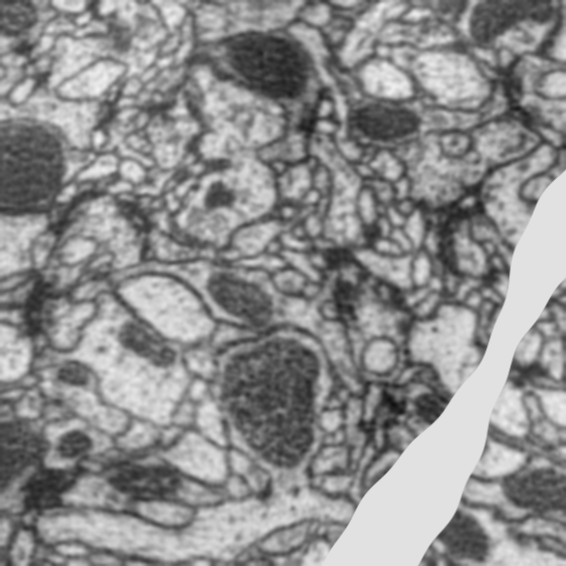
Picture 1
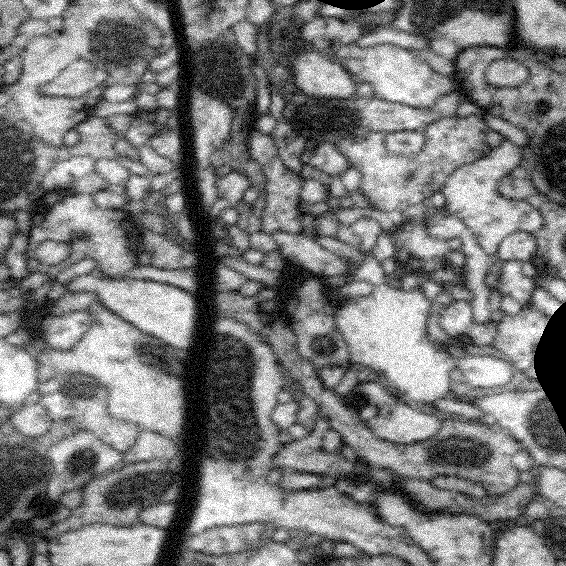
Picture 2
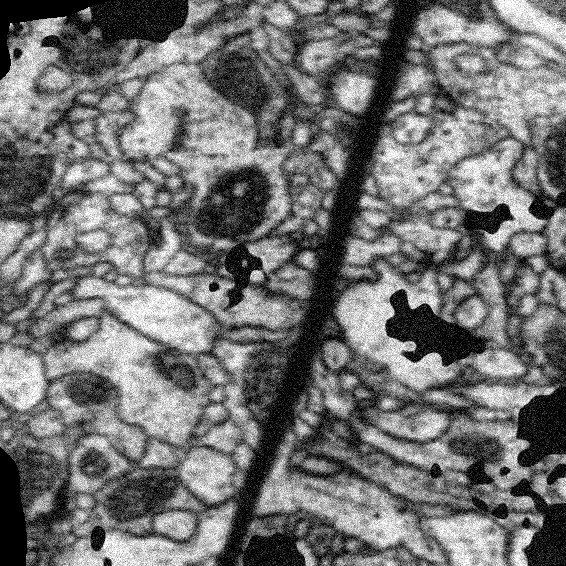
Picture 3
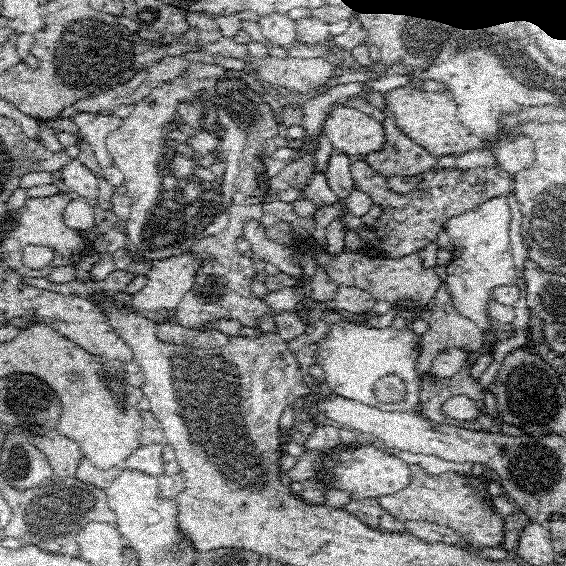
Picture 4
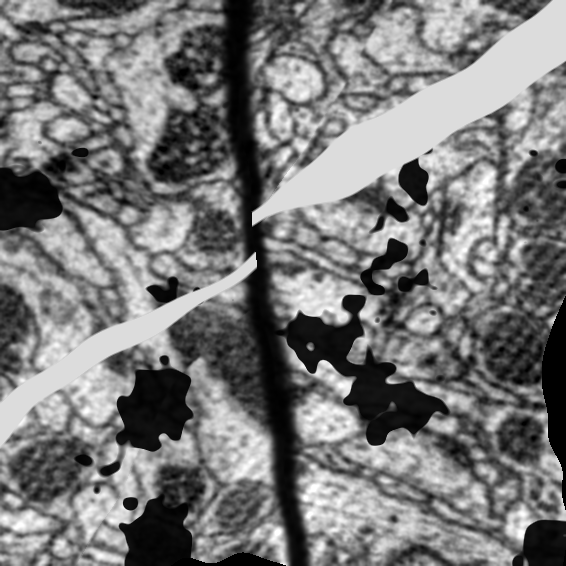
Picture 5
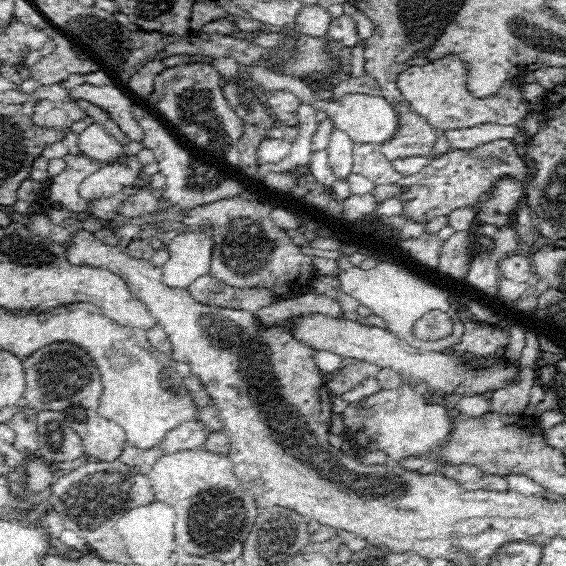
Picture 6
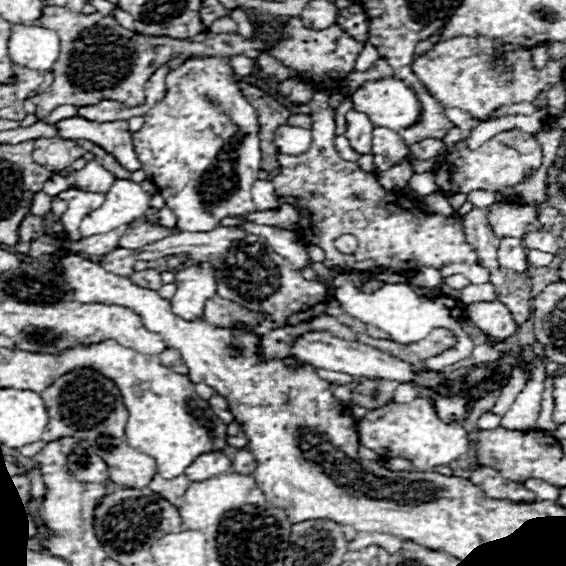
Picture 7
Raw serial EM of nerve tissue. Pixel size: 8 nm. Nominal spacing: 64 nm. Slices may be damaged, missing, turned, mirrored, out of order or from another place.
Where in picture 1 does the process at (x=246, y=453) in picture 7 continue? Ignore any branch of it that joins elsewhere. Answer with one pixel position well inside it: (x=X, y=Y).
(x=235, y=487)

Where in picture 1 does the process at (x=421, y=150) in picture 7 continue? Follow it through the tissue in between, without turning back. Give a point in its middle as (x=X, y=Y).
(x=457, y=144)

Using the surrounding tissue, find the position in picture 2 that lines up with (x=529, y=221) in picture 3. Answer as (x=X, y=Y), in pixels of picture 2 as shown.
(x=522, y=227)

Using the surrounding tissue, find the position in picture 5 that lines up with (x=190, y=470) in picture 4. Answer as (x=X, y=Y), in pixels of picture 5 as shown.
(x=205, y=406)

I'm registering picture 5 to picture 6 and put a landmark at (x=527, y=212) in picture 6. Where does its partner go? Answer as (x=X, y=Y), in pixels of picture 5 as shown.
(x=498, y=204)

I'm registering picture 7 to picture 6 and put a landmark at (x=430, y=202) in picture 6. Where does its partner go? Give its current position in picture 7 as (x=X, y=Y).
(x=451, y=180)

